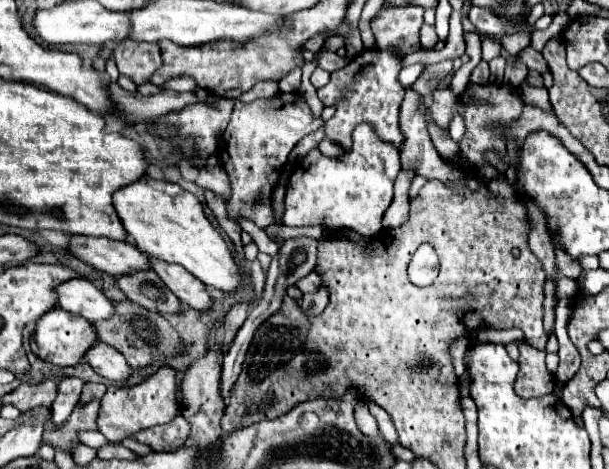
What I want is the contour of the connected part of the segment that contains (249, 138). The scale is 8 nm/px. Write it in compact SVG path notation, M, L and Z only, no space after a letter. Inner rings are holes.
M282 93L272 99L256 99L252 103L234 101L230 125L226 127L222 137L222 165L232 183L232 199L226 201L226 207L232 219L238 219L240 215L248 217L260 229L278 225L272 209L270 191L272 187L276 187L280 169L296 143L302 137L318 131L322 125L324 121L310 111L308 103L298 93Z

